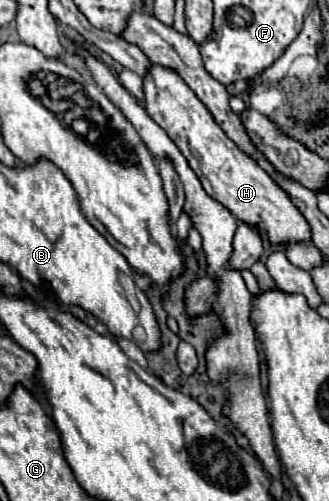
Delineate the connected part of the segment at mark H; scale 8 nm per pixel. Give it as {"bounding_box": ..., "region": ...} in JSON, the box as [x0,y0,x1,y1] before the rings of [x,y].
{"bounding_box":[143,65,311,245],"region":[[[153,65],[143,79],[147,115],[169,135],[179,147],[189,167],[197,173],[203,189],[209,197],[227,207],[239,221],[257,225],[273,245],[293,245],[297,241],[311,241],[311,229],[301,211],[289,201],[289,195],[249,157],[239,149],[225,131],[213,121],[209,109],[189,89],[189,85],[173,71],[161,65]]]}

